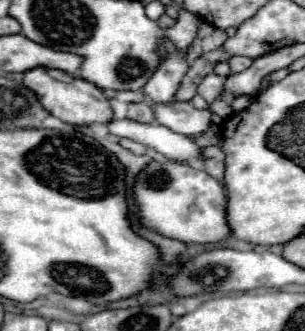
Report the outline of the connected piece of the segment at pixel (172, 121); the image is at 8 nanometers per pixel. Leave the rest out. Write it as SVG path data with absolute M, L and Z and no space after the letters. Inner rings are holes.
M190 102L156 104L154 118L158 124L184 136L200 136L210 126L210 110L196 110Z

